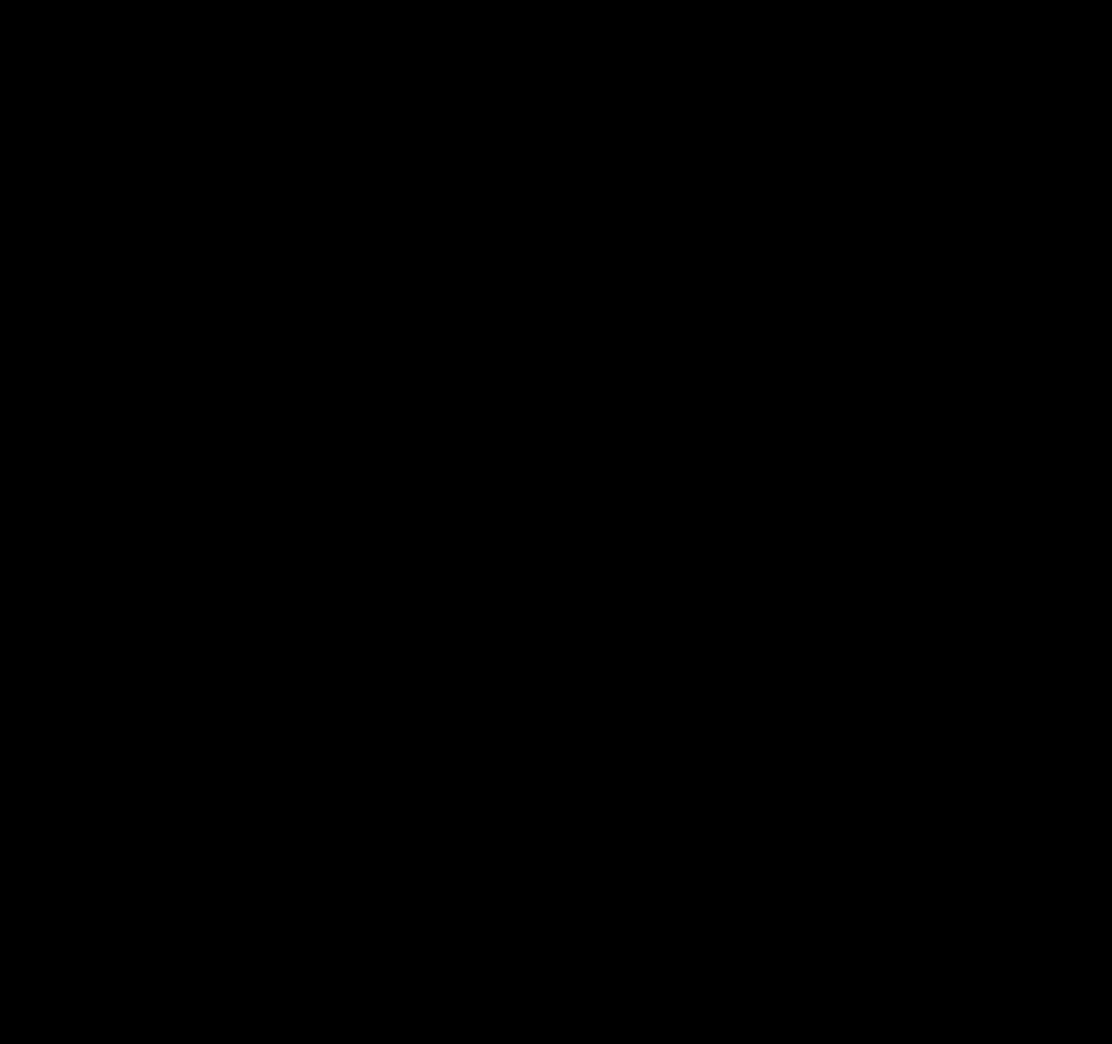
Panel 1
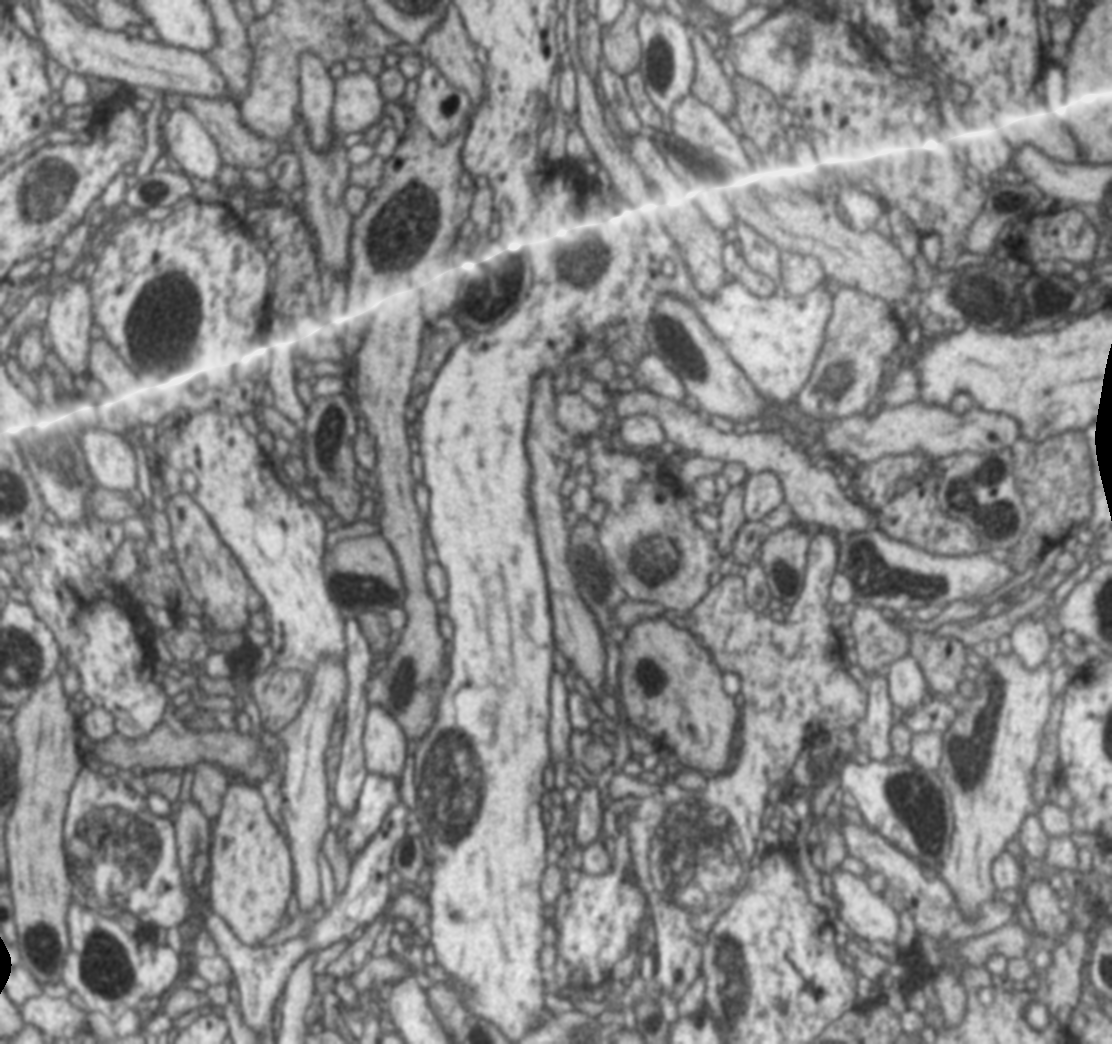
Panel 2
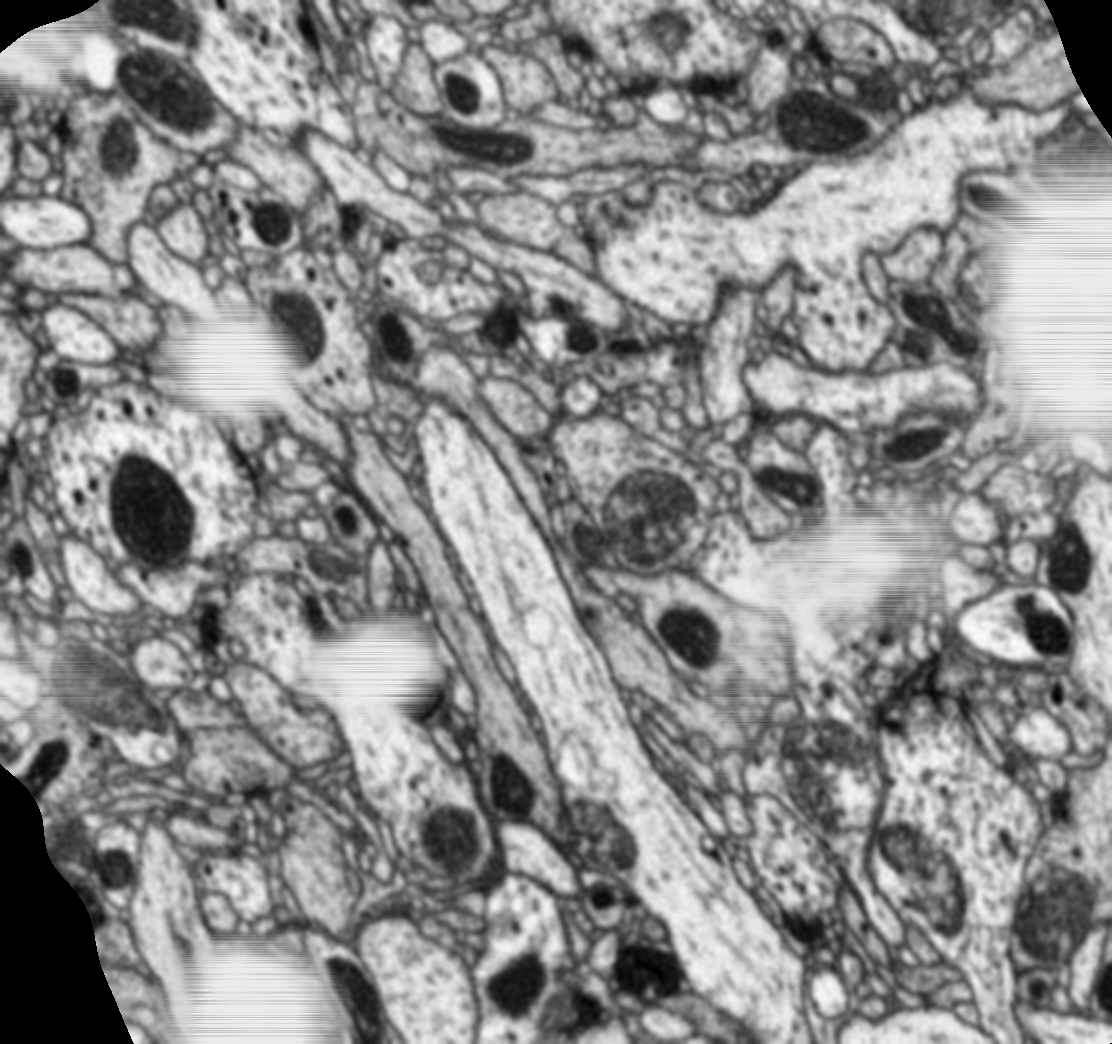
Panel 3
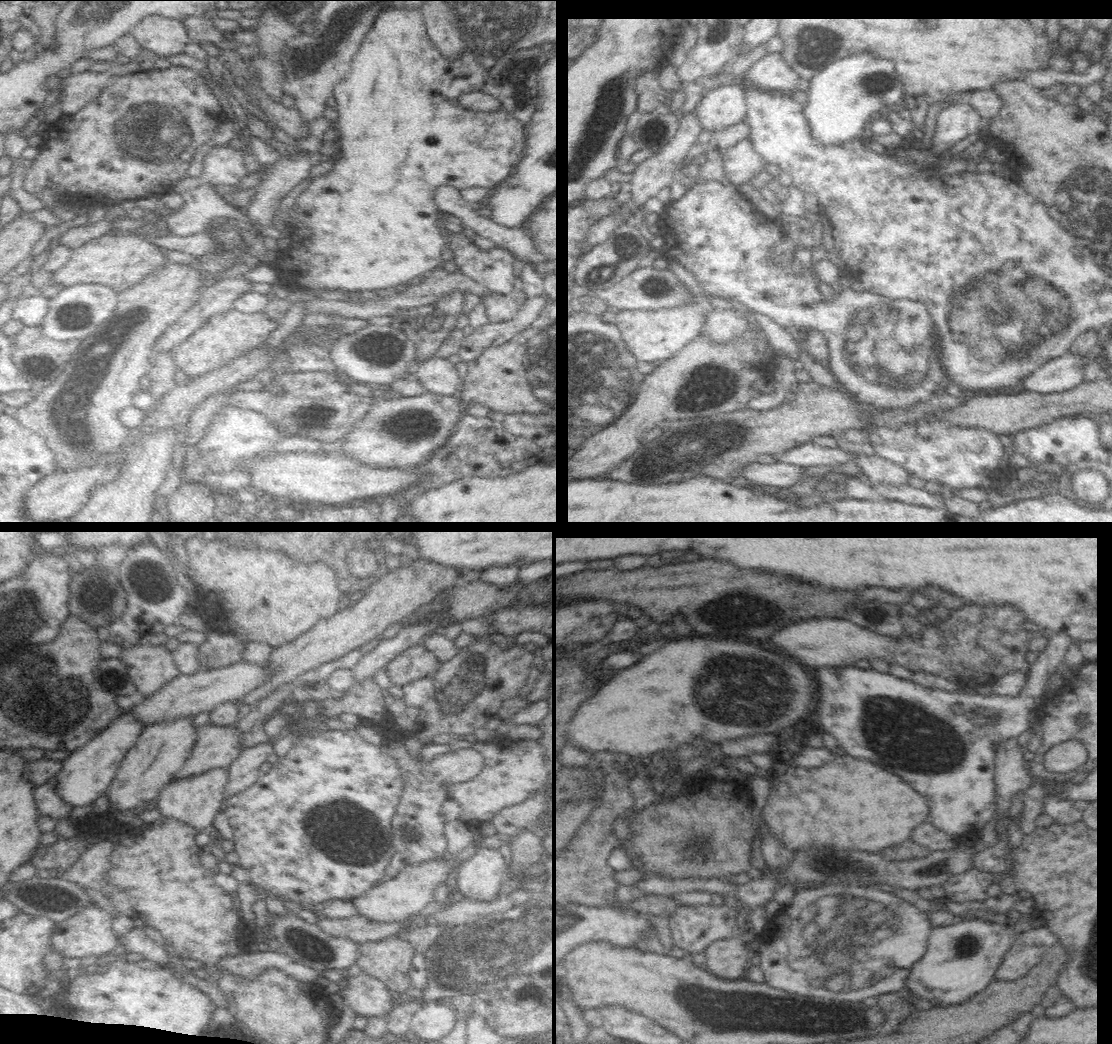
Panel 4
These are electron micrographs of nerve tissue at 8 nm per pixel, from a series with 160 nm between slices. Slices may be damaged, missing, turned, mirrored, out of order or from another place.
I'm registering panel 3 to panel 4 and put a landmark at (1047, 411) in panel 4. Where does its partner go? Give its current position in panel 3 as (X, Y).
(866, 943)

